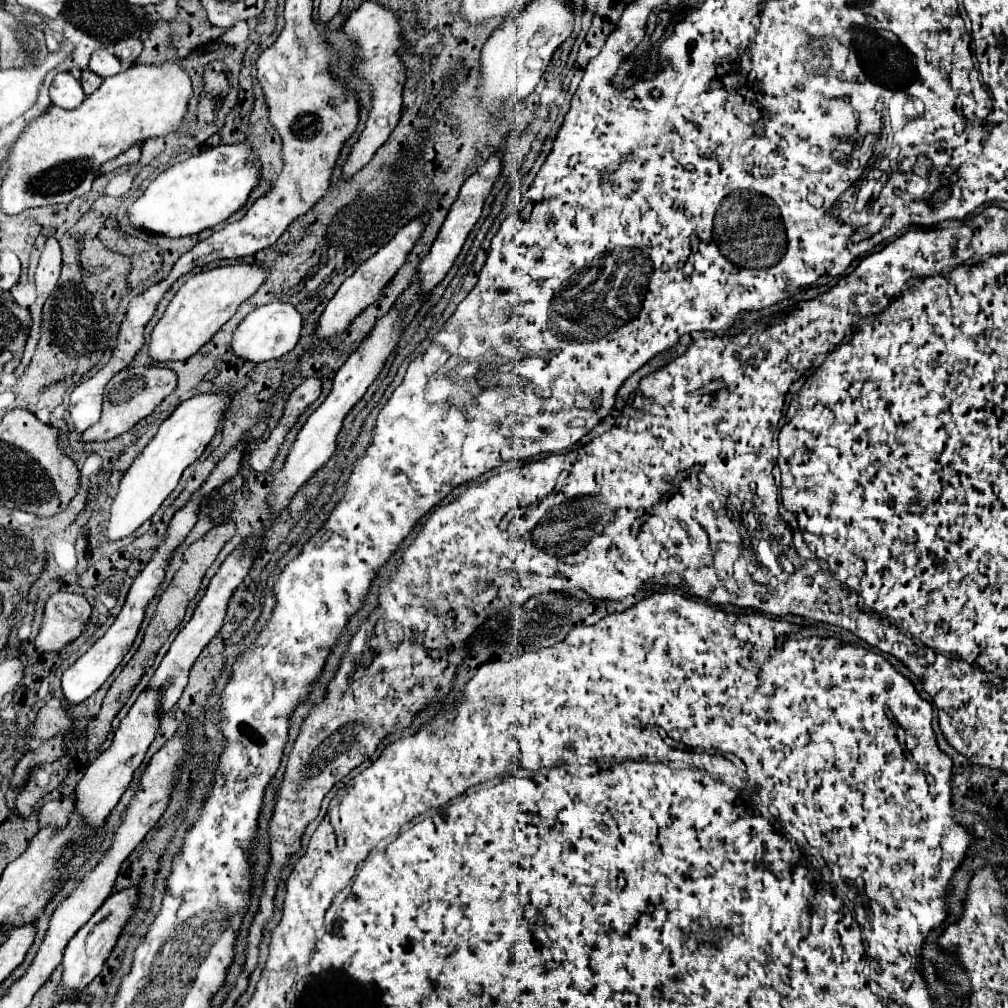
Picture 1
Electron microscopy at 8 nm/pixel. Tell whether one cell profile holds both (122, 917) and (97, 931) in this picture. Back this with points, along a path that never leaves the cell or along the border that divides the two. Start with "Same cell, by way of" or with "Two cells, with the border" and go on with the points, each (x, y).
Same cell, by way of (110, 926)

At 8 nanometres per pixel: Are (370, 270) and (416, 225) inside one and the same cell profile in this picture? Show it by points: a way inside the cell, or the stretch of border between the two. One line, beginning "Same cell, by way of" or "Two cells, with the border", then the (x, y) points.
Same cell, by way of (394, 246)

